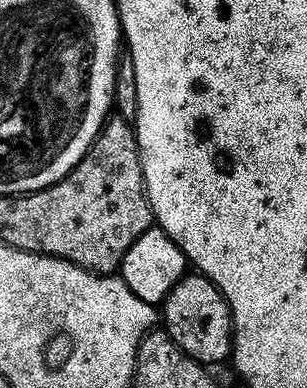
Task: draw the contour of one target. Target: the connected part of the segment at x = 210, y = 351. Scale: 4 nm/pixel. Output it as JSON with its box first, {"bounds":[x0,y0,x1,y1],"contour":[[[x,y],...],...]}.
{"bounds":[160,275,234,365],"contour":[[[183,275],[182,280],[166,294],[160,304],[160,323],[183,353],[197,363],[211,365],[222,363],[225,359],[227,362],[231,358],[234,322],[230,316],[230,304],[207,275]]]}

